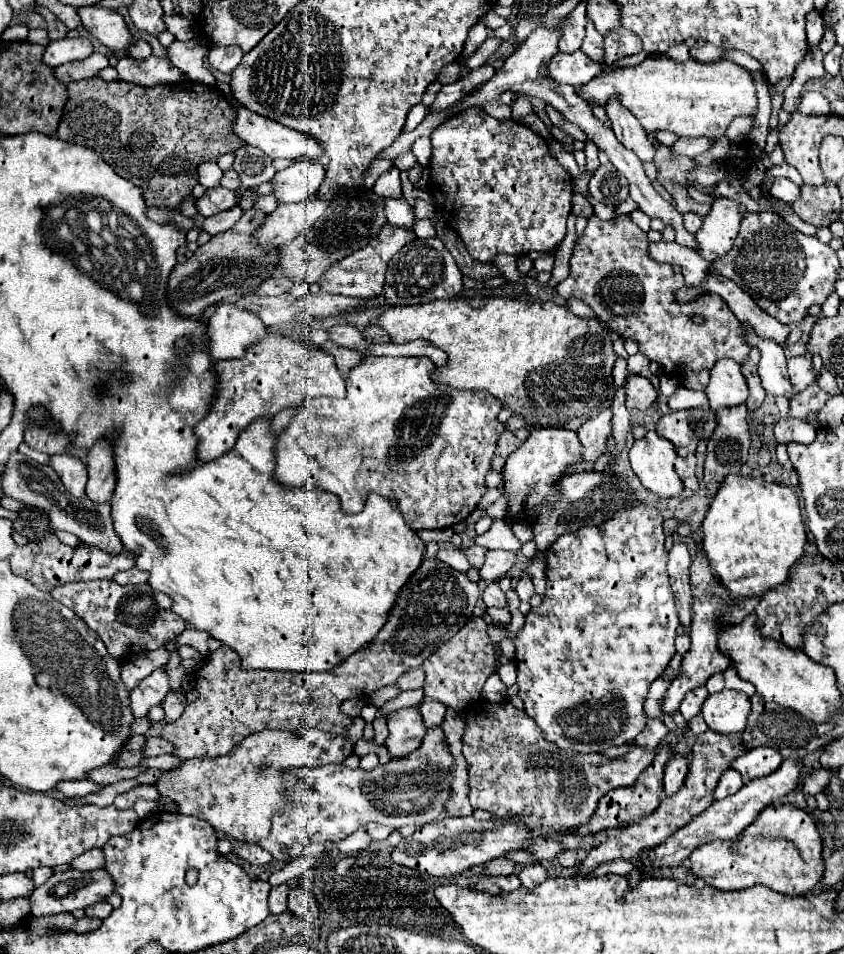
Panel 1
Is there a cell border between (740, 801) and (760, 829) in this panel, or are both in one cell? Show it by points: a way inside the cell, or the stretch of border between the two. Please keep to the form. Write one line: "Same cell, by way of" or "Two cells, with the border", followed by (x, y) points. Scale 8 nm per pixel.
Two cells, with the border (687, 862), (694, 849), (717, 840), (735, 839), (750, 823), (753, 823), (758, 818), (758, 815), (766, 807), (779, 803)

